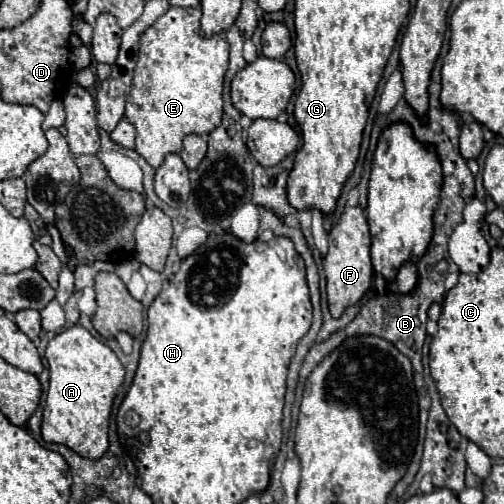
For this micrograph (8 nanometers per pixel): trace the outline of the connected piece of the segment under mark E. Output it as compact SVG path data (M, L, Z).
M170 8L164 16L160 16L160 18L140 36L140 58L138 58L136 72L134 72L134 88L132 88L132 92L128 94L128 100L126 100L126 116L124 116L124 118L136 128L136 152L138 152L152 168L160 168L166 154L172 154L172 152L178 154L178 152L182 150L182 140L184 140L184 136L188 136L188 134L206 136L206 134L210 134L214 128L218 128L220 122L222 122L222 84L224 84L224 74L226 74L226 68L228 68L228 46L226 46L226 40L220 38L220 36L202 38L202 36L198 34L198 30L200 30L200 18L202 18L202 10L200 10L200 8Z

